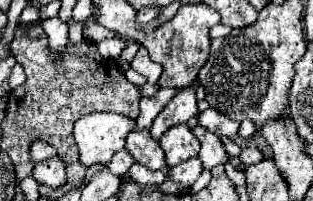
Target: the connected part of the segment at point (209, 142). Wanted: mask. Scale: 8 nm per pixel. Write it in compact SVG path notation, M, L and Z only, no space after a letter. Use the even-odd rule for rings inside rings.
M197 125L193 129L193 135L201 141L201 151L199 151L199 159L203 163L203 169L211 169L215 165L223 165L229 161L229 153L225 151L221 139L213 133L209 133L207 129L203 129L201 125Z

